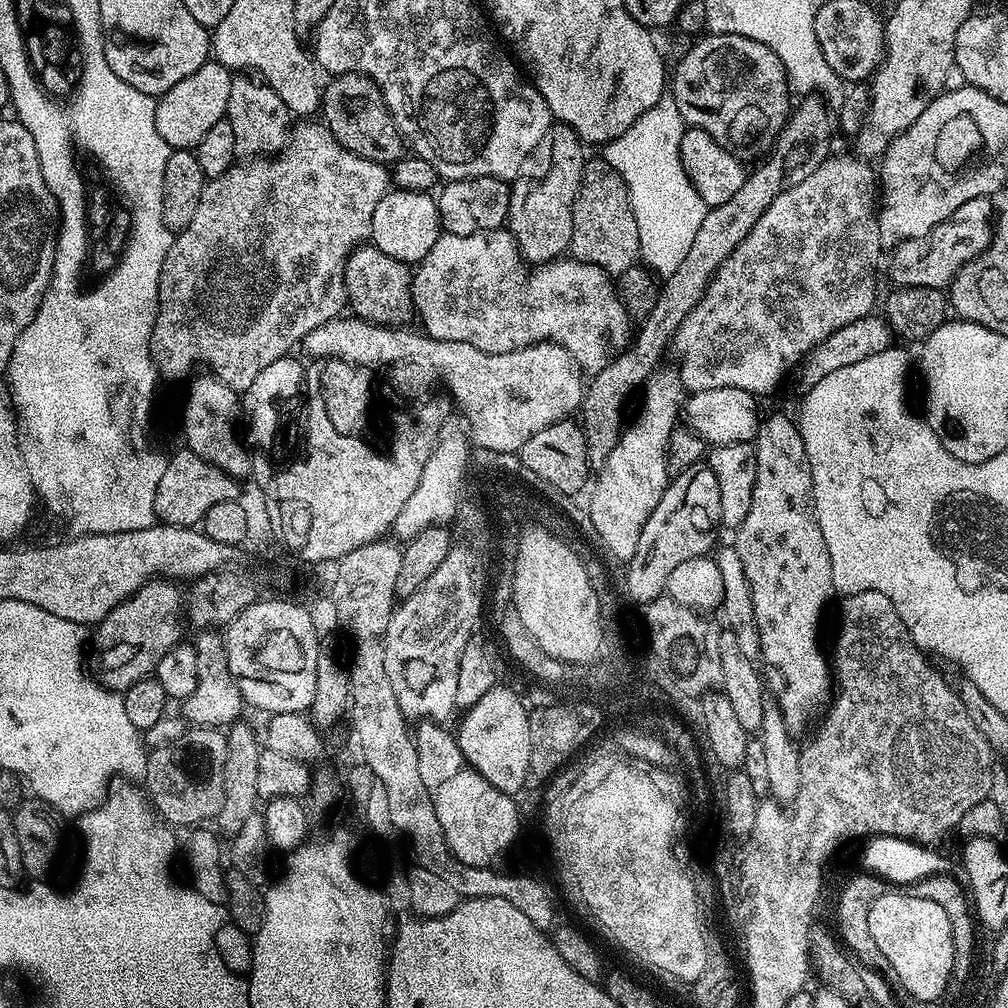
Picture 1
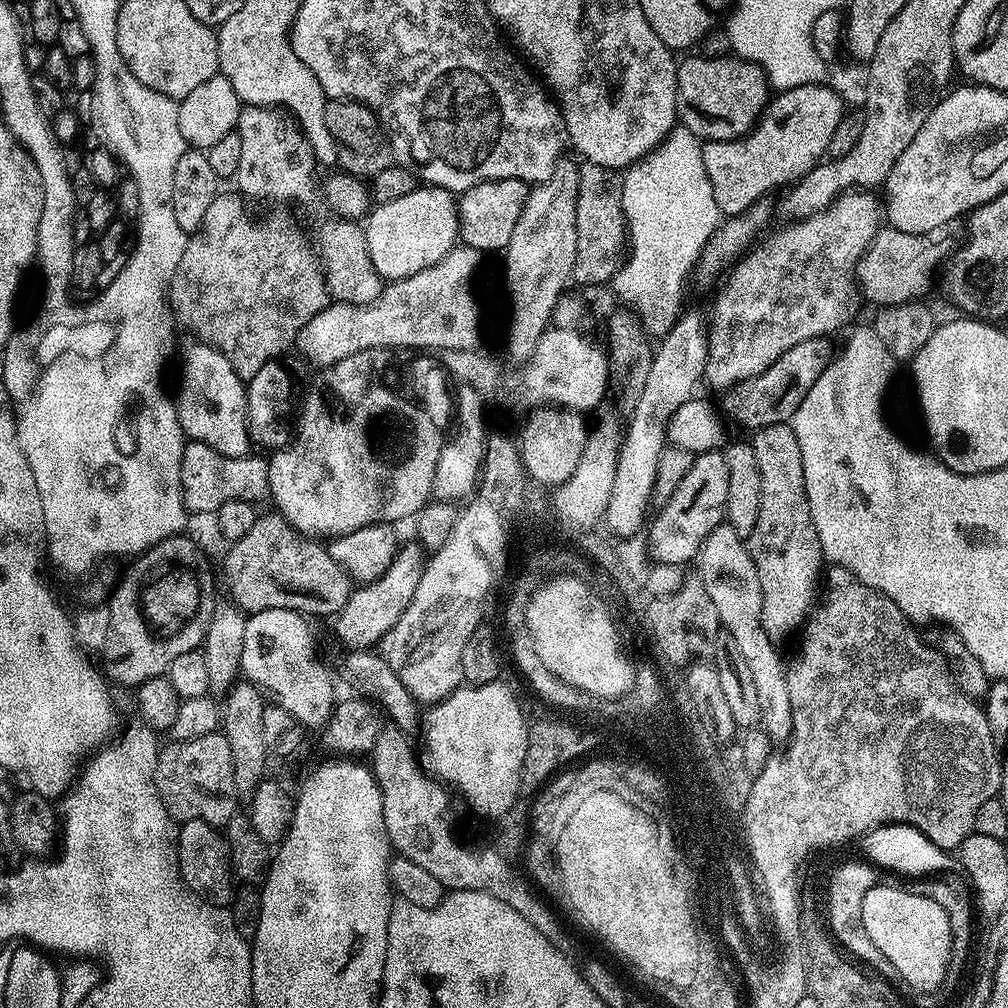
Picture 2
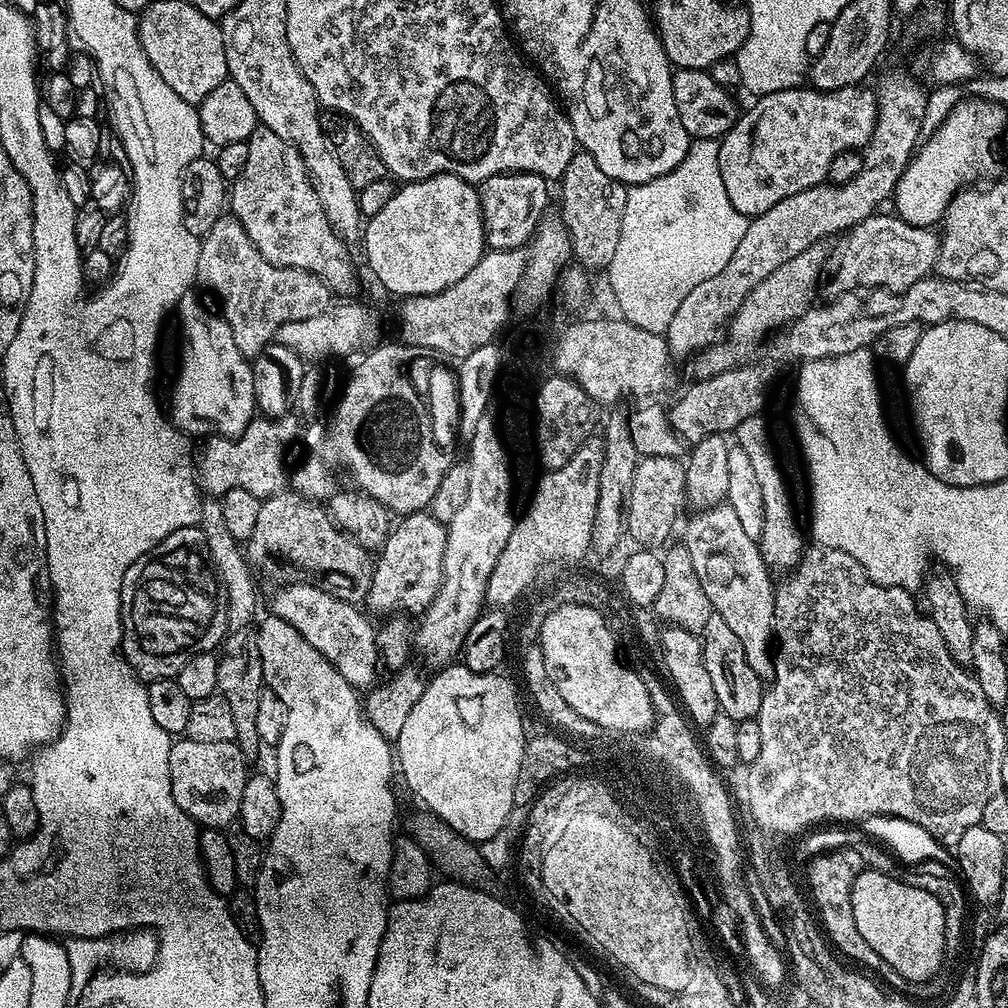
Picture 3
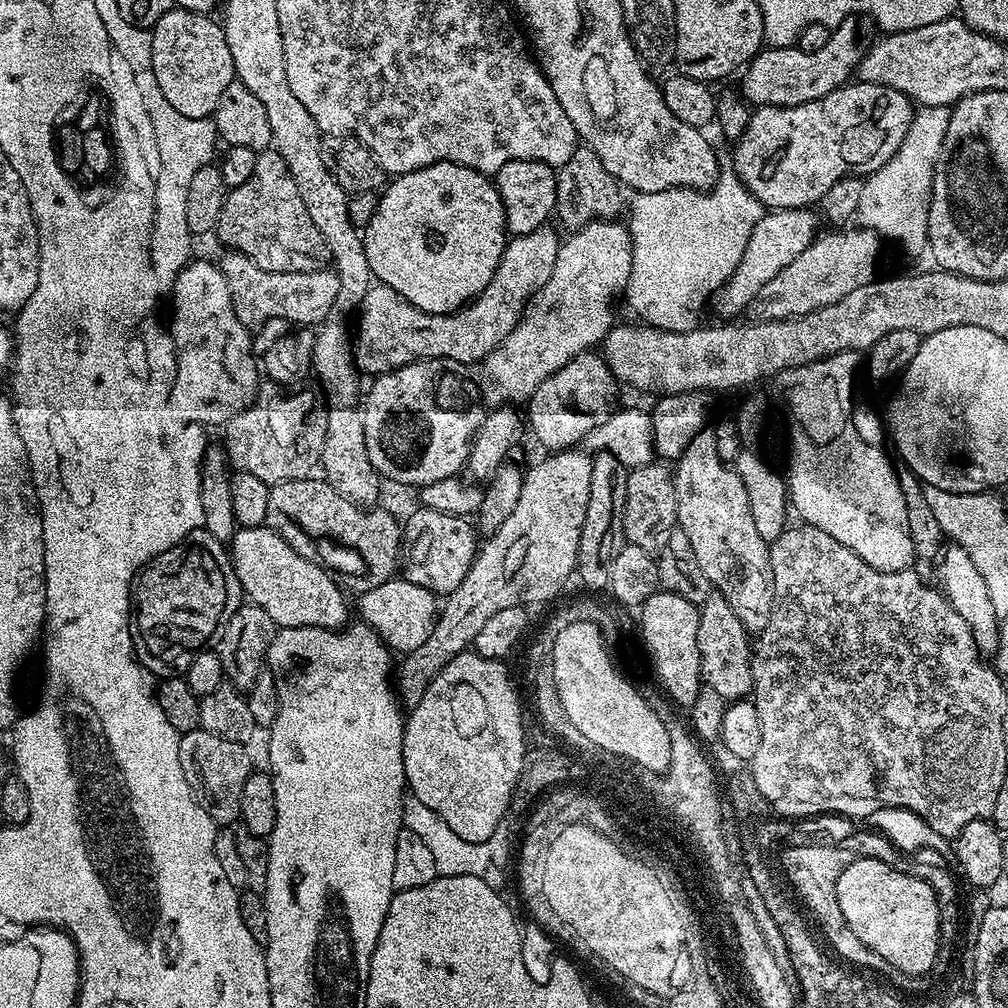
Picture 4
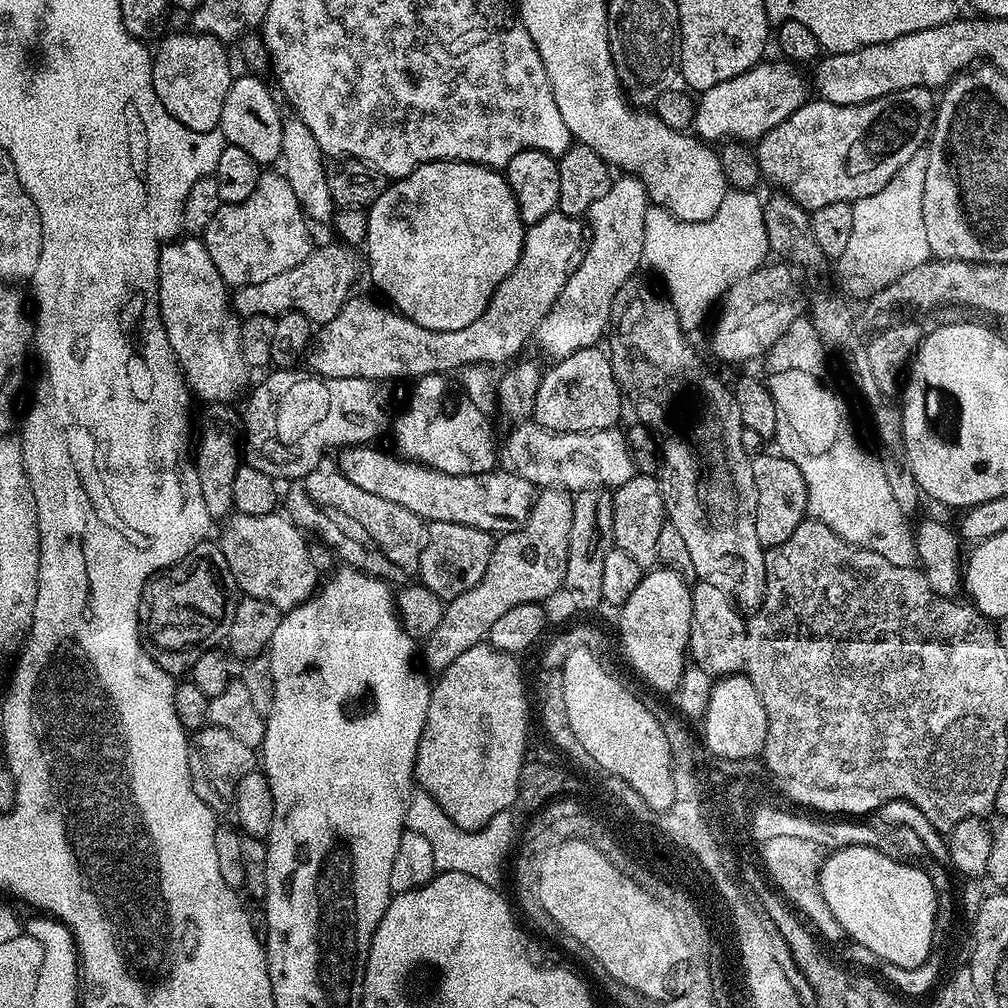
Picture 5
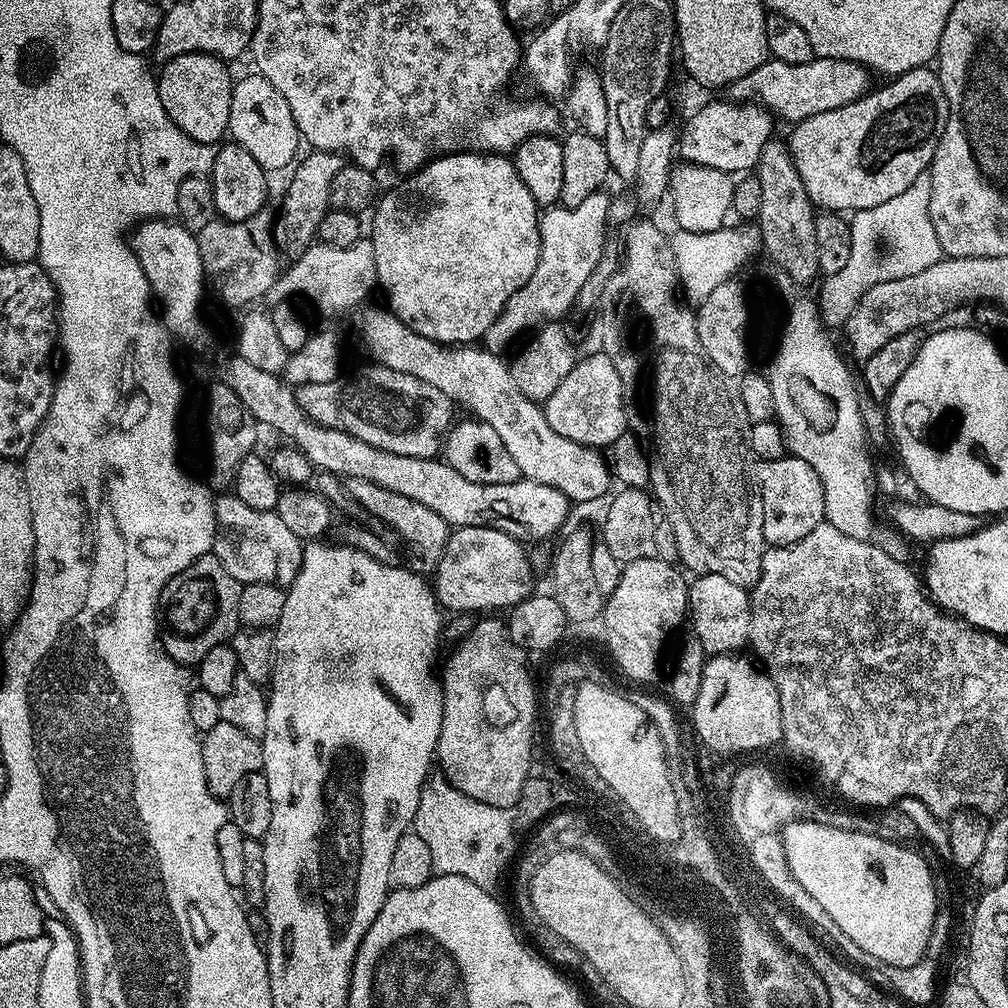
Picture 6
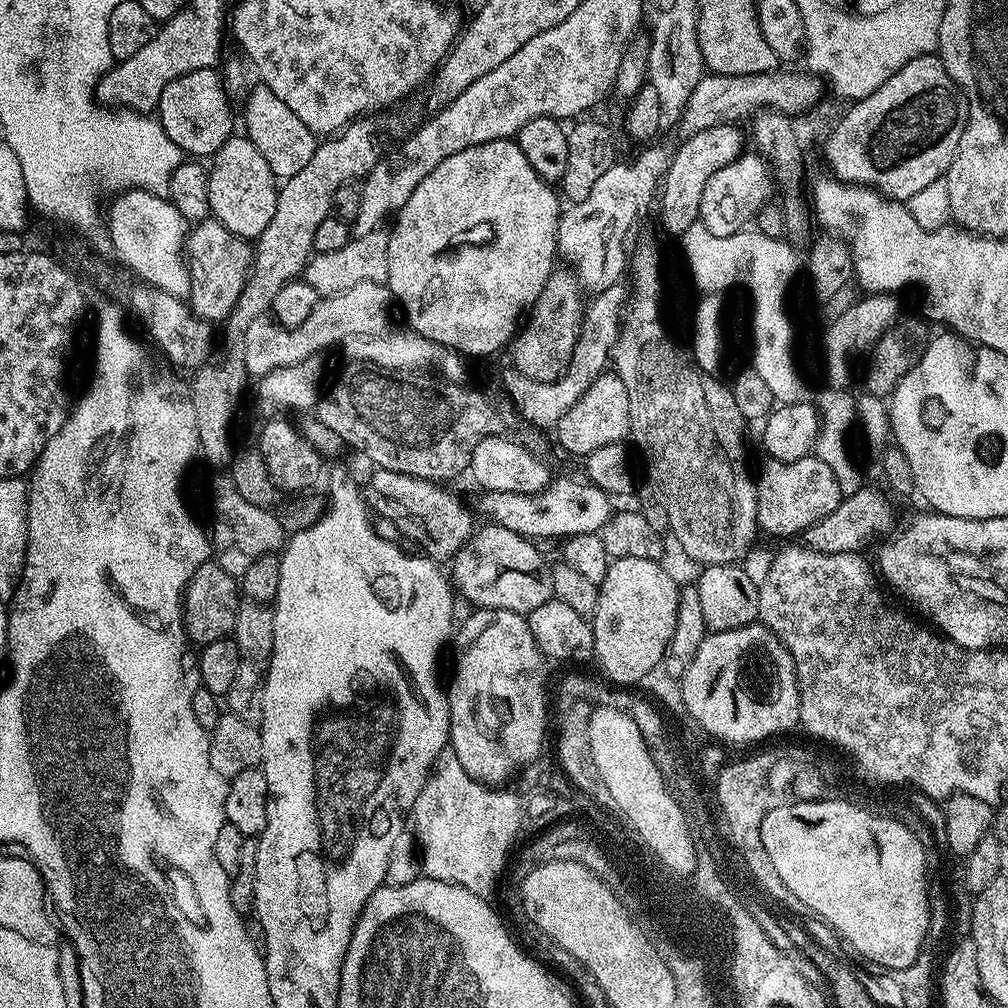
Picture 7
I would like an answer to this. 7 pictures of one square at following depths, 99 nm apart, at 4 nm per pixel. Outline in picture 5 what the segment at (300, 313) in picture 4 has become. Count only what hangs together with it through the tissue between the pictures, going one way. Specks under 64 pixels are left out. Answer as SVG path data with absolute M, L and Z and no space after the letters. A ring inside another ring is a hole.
M339 242L324 244L321 248L319 245L308 255L306 262L302 262L294 270L286 270L282 274L278 274L278 278L270 278L261 284L246 284L242 288L235 289L235 311L244 318L276 318L285 312L301 312L305 321L311 322L313 325L319 326L330 322L330 318L334 318L334 314L338 314L338 310L342 310L342 306L354 292L352 283L356 280L356 256L352 252L355 251L351 247Z

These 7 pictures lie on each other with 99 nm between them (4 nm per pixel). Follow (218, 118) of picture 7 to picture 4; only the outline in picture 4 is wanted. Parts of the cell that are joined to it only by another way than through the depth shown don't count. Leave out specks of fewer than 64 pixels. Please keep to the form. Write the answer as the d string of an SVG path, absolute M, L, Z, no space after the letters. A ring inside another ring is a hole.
M172 7L150 30L152 33L152 65L154 78L158 78L158 86L162 86L162 94L178 114L186 114L186 118L195 120L209 119L215 113L226 86L236 79L234 58L230 58L230 46L226 43L226 34L219 23L212 21L211 15L202 12L191 12L185 8Z

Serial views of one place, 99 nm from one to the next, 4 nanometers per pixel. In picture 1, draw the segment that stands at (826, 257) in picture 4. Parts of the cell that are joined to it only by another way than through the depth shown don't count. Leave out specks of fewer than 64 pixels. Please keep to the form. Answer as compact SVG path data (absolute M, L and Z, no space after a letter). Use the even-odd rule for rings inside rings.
M989 199L984 206L986 206L986 212L982 222L978 220L978 222L972 222L972 226L960 226L960 220L956 220L955 212L950 214L950 218L934 226L930 234L895 245L890 258L890 276L894 280L892 282L899 287L918 285L947 289L963 264L970 262L979 252L988 249L994 231L993 201Z

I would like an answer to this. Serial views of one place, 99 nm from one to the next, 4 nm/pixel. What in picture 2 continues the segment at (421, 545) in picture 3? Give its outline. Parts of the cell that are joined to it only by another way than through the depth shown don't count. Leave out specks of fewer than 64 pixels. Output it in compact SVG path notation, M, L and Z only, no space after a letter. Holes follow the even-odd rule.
M410 540L397 549L390 566L377 579L367 581L353 589L346 606L335 615L334 630L337 638L347 647L368 650L375 647L397 624L398 618L405 612L418 582L424 573L426 556L417 541ZM377 642L377 644L375 644Z

